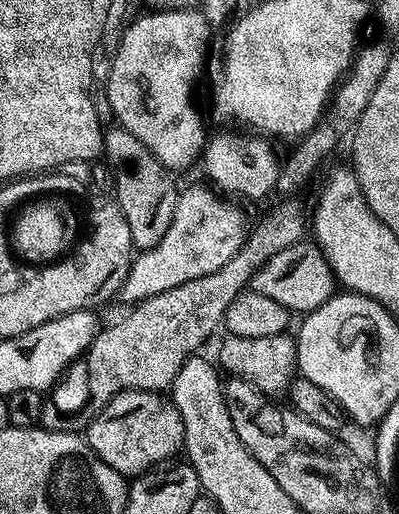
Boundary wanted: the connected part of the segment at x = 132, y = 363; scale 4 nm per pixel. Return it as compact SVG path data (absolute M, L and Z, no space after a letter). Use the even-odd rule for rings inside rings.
M271 217L267 221L261 222L254 231L252 229L248 232L245 240L241 242L239 251L223 267L219 267L218 271L183 283L170 291L163 291L159 295L147 297L138 302L132 308L134 310L121 321L107 328L104 326L94 337L84 358L89 375L89 393L93 398L91 405L85 409L85 413L79 419L73 419L73 421L53 418L53 413L47 413L43 410L40 428L49 429L52 433L82 432L109 405L109 401L121 392L162 392L170 388L175 375L185 365L186 359L194 356L200 350L198 348L214 333L215 329L222 326L227 307L231 305L238 294L244 292L263 263L286 250L287 247L298 244L302 238L300 237L302 229L302 223L293 217Z

